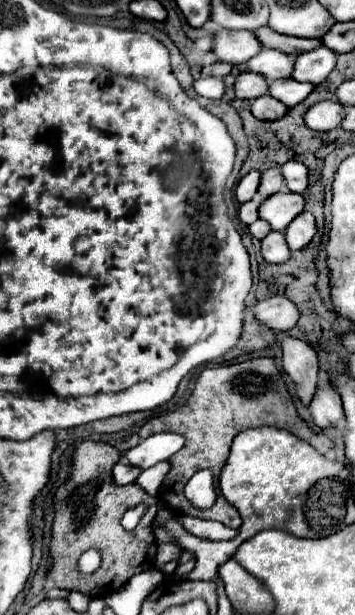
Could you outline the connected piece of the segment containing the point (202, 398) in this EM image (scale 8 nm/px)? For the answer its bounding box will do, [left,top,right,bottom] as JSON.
[139,357,333,529]

